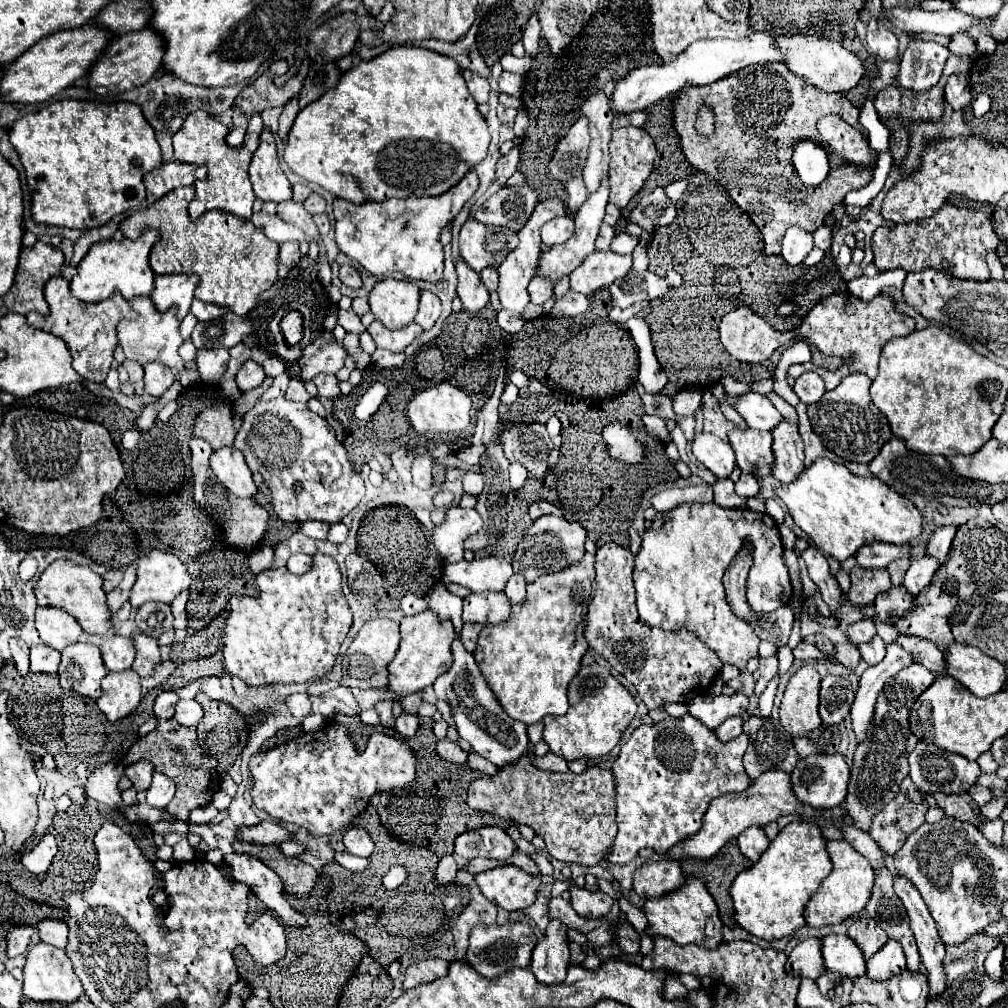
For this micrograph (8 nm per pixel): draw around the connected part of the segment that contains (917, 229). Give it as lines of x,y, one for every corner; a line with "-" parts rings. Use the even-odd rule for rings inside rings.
944,205
934,217
914,223
898,223
894,227
878,227
872,237
872,253
878,271
904,269
906,273
910,273
922,269
936,269
956,279
988,281
990,271
986,255
996,251
998,241
1000,239
984,213
968,207

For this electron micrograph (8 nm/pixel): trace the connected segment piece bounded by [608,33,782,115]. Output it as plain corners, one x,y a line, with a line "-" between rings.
754,33
750,41
734,41
734,39
702,39
694,41
690,47
678,55
670,65
644,65
630,71
624,79
620,79
614,87
612,97
608,99
610,113
632,113
650,107
658,99
678,93
686,85
710,85
730,73
736,73
754,63
772,63
782,61
782,53
774,45
774,35
770,33

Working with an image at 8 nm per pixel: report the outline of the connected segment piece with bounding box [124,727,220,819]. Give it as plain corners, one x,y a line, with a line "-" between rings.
156,727
146,737
140,737
124,757
124,765
128,767
138,761
150,761
158,773
164,773
176,783
176,795
168,805
168,813
178,819
188,817
188,811
194,807
208,805
214,792
219,790
220,773
216,771
218,761
208,759
202,753
196,731
186,731
186,727

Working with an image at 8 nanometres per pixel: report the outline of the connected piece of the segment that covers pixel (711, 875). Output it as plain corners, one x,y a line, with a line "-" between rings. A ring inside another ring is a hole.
734,843
724,845
720,853
710,861
682,861
684,873
704,879
708,893
714,897
720,909
720,919
724,921
724,925
730,925
730,927
736,925
736,919
732,915
734,907
732,907
730,887
736,875
750,867
752,863
742,857
740,849

